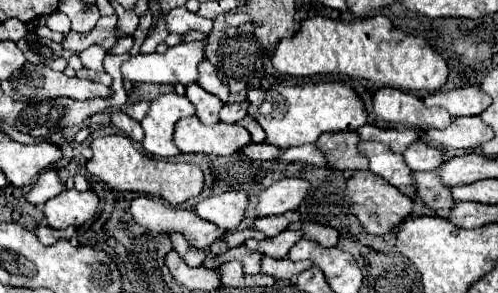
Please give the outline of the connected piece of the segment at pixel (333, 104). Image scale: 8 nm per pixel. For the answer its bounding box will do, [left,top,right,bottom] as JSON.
[247,83,367,147]

